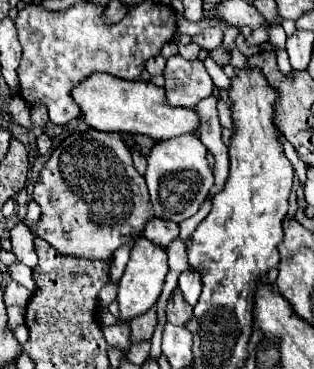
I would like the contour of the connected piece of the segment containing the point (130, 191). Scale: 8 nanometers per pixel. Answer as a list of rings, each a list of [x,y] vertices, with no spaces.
[[[87,130],[67,136],[41,170],[33,200],[41,206],[41,218],[31,230],[59,254],[75,258],[109,260],[117,248],[141,236],[147,218],[153,216],[145,178],[135,170],[119,132]]]

